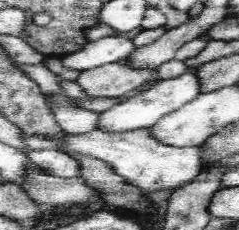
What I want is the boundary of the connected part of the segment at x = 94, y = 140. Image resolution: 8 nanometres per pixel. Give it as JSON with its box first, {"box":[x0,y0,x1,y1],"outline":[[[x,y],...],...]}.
{"box":[67,128,200,192],"outline":[[[94,128],[82,135],[67,137],[69,150],[75,149],[80,153],[87,153],[99,157],[109,163],[118,175],[125,177],[130,183],[141,187],[146,192],[162,189],[176,189],[189,181],[198,173],[200,148],[173,148],[158,143],[148,134],[147,129],[137,129],[126,133],[104,133]]]}

